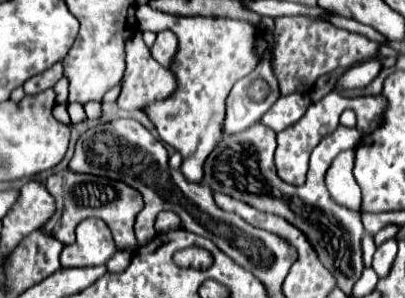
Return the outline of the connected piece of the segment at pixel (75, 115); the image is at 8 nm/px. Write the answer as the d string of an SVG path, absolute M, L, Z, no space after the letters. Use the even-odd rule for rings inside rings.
M68 103L67 111L73 124L79 123L87 118L84 106L80 103Z

